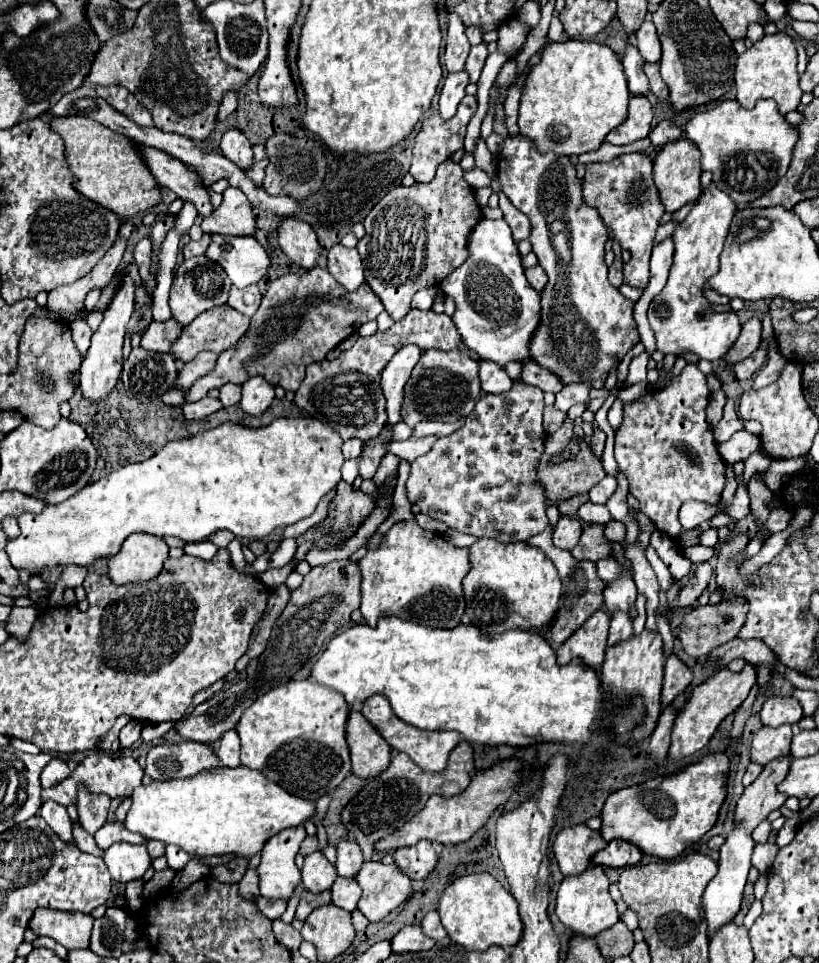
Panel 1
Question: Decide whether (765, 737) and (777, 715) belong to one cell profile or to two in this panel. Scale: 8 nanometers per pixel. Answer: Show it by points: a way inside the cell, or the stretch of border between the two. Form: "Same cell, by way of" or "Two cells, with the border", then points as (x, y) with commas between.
Two cells, with the border (763, 725), (771, 726), (772, 728), (779, 728), (784, 724), (791, 724), (795, 727)

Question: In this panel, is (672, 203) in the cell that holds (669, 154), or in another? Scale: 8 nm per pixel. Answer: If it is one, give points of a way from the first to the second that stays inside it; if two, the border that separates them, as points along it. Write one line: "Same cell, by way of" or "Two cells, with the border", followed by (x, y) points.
Same cell, by way of (664, 181)

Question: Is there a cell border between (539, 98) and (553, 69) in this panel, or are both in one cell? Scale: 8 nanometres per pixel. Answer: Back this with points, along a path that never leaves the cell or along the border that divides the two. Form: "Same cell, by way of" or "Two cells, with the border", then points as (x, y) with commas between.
Same cell, by way of (548, 85)

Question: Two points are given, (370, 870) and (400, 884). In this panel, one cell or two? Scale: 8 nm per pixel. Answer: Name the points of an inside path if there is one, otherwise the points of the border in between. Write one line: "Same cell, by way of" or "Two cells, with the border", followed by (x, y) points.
Same cell, by way of (385, 871)

